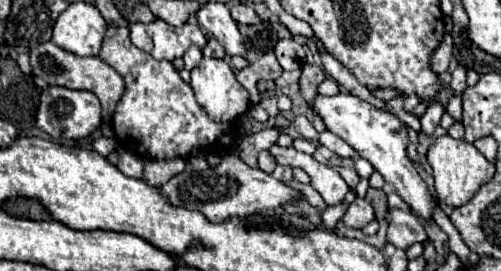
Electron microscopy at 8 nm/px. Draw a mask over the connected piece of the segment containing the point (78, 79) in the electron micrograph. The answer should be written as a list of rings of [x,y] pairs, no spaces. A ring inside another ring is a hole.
[[[45,42],[31,50],[31,68],[33,68],[33,74],[41,76],[47,84],[93,92],[101,100],[103,122],[111,122],[111,114],[113,114],[113,110],[123,94],[123,88],[125,88],[123,78],[111,66],[107,66],[99,58],[81,58],[81,56],[75,56],[75,54],[55,46],[53,42]]]

